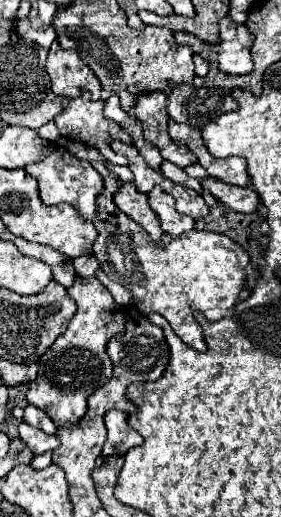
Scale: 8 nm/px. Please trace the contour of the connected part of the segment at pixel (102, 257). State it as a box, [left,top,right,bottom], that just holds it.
[92,160,250,352]

